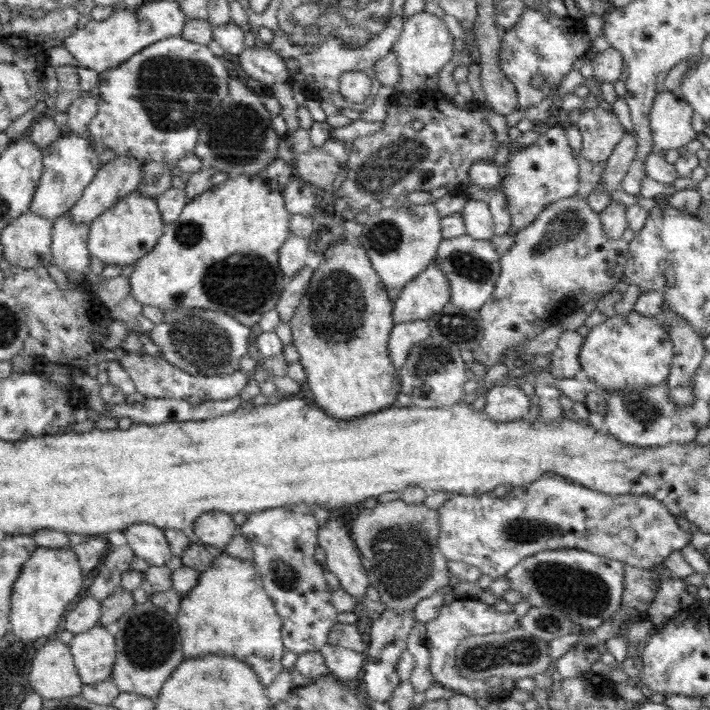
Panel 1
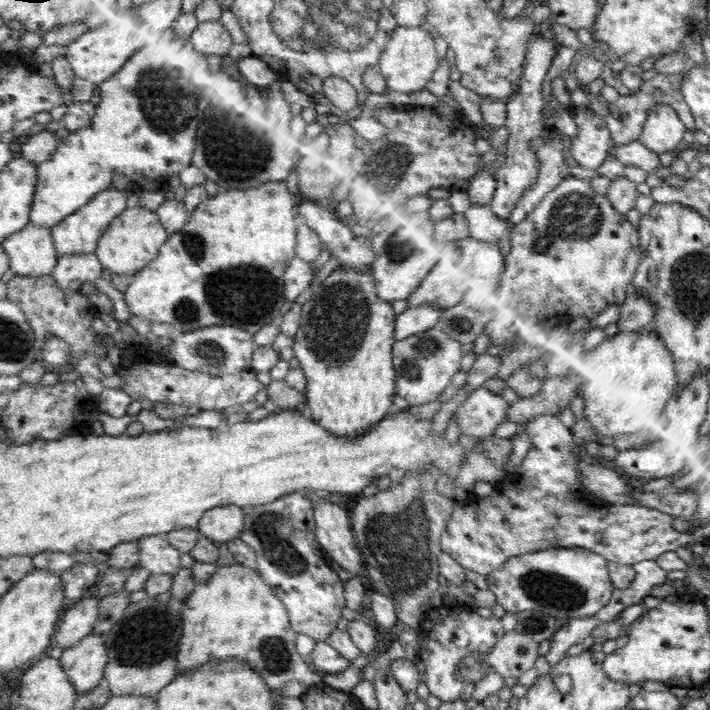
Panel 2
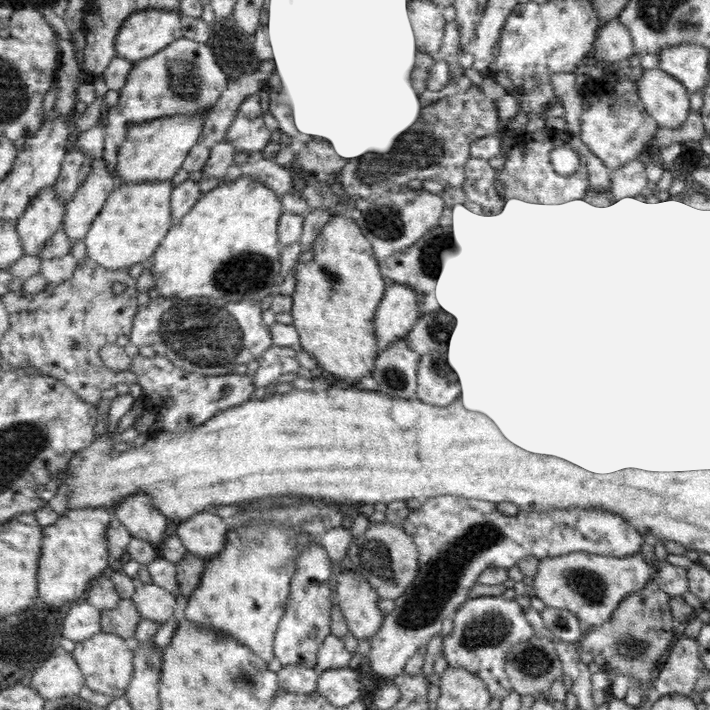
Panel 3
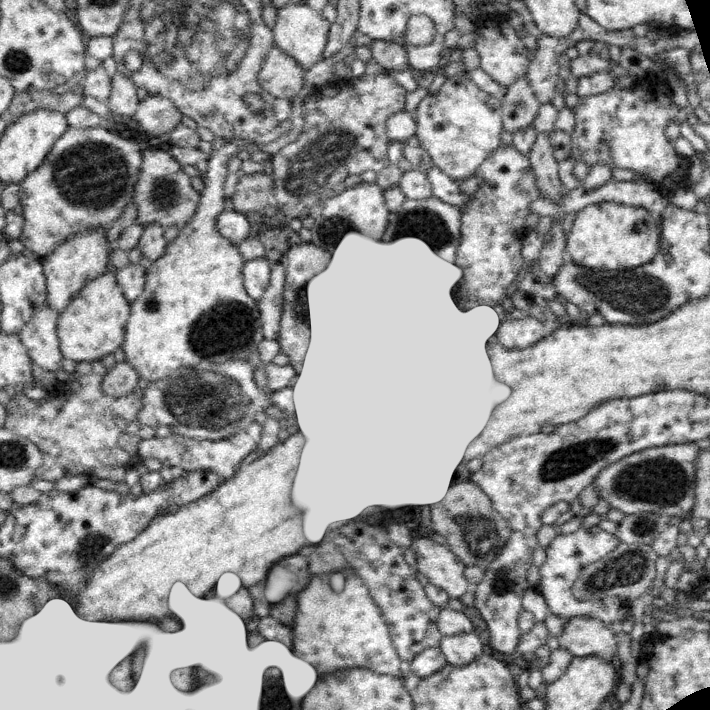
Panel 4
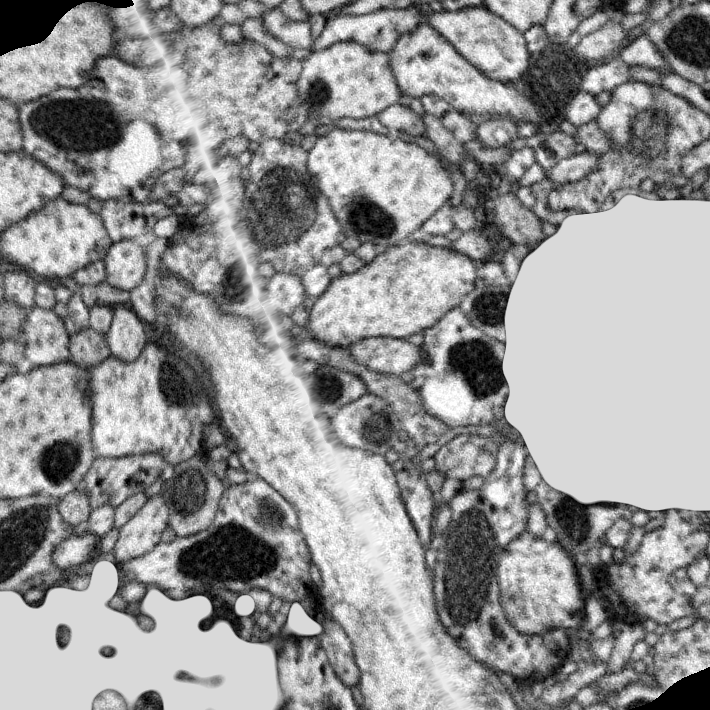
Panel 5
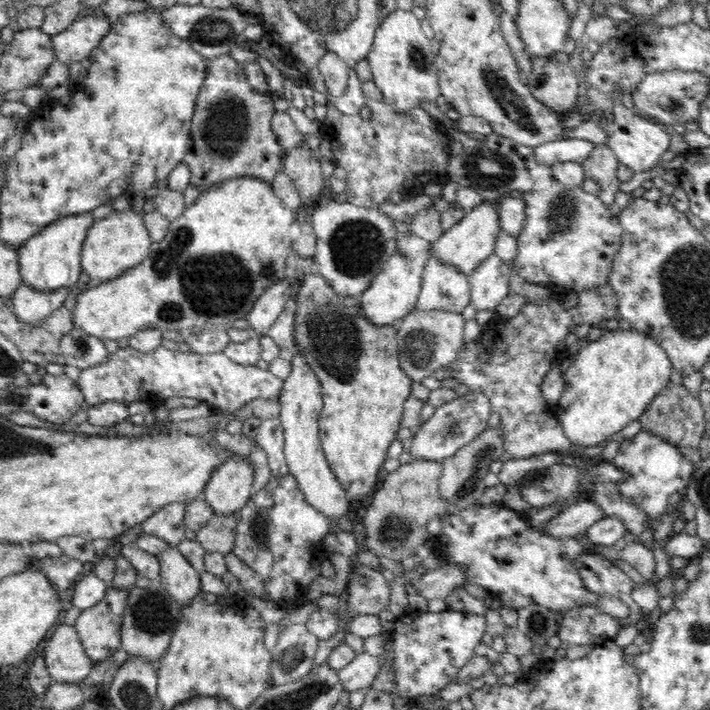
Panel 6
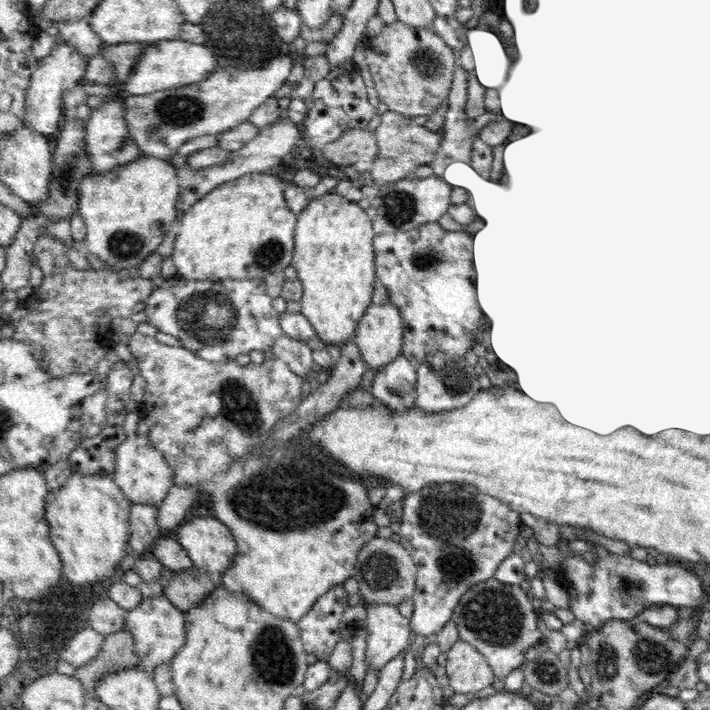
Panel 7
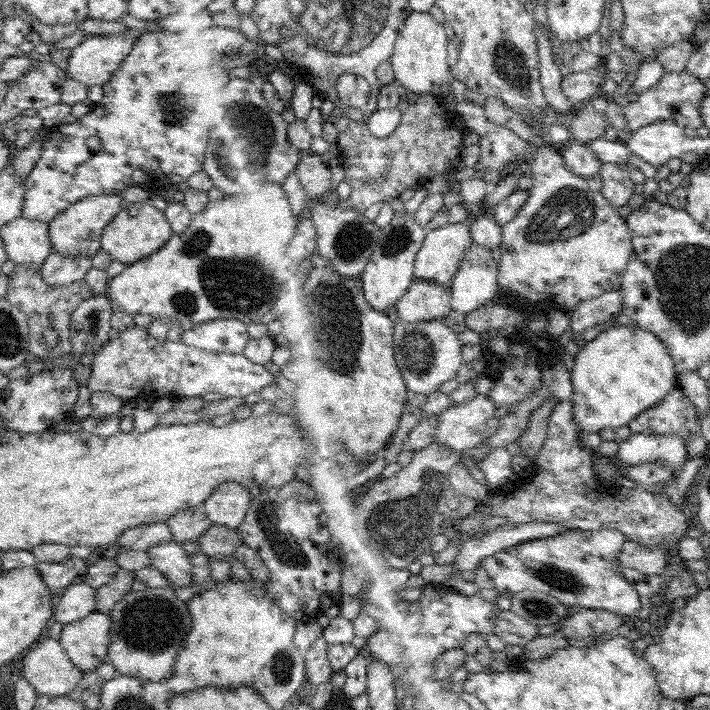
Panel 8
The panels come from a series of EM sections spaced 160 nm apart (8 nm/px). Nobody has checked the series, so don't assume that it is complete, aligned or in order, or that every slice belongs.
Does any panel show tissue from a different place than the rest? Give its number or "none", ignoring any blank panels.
none

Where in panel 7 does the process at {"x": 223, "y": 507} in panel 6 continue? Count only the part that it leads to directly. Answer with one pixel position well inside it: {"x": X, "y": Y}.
{"x": 212, "y": 545}

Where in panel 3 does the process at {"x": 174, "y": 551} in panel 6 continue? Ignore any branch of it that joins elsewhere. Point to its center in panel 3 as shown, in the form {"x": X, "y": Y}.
{"x": 142, "y": 519}

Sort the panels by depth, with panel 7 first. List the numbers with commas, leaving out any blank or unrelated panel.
7, 5, 3, 4, 1, 2, 8, 6

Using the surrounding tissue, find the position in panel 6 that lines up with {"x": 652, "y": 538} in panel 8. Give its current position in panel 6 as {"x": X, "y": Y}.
{"x": 645, "y": 541}

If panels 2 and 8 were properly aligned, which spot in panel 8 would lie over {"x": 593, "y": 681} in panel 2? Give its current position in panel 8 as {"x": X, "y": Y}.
{"x": 621, "y": 682}

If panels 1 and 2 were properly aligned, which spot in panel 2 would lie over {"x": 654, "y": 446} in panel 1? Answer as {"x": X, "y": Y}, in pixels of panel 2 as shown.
{"x": 657, "y": 472}

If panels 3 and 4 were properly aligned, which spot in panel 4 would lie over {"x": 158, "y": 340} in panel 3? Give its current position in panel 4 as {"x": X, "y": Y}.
{"x": 166, "y": 414}

